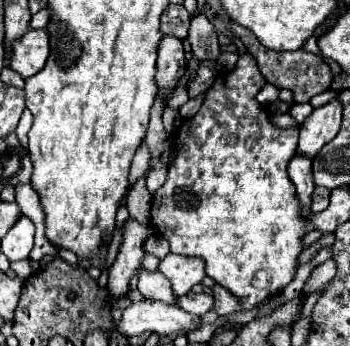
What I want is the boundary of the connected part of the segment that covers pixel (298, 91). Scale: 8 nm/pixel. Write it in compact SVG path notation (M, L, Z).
M230 23L230 29L232 29L232 35L238 35L242 39L246 51L256 57L258 67L260 67L262 75L266 77L266 81L272 83L272 85L276 85L276 87L280 87L280 89L294 91L296 103L308 103L314 95L324 93L326 89L330 89L330 83L334 81L334 77L332 77L330 65L322 57L306 53L302 49L298 49L294 53L274 53L272 49L266 49L264 45L260 45L256 41L256 37L248 29L242 29L238 23Z

